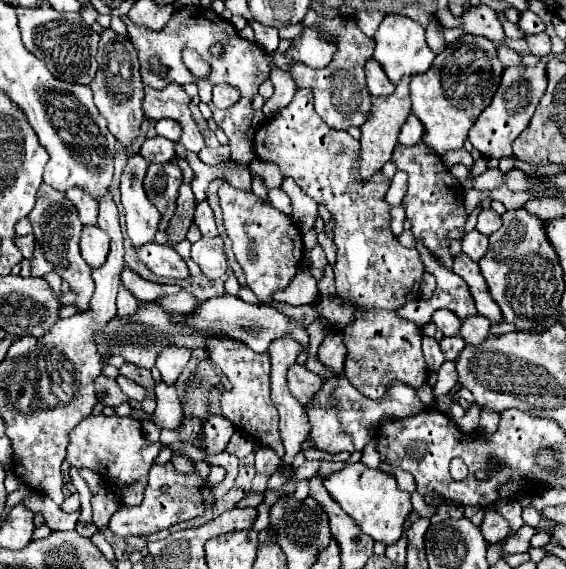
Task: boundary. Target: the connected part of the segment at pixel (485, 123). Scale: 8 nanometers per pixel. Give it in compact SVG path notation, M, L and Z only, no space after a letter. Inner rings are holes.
M538 61L532 67L526 65L514 65L504 69L502 81L498 85L498 93L494 95L494 101L488 105L486 111L476 119L474 127L468 133L470 143L474 149L478 149L482 155L490 155L494 159L510 157L512 155L512 141L528 127L530 117L534 115L540 97L546 93L546 63Z

